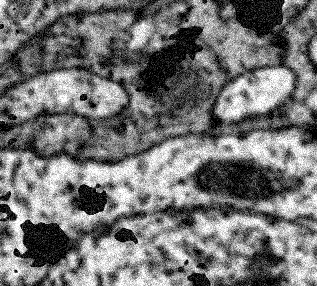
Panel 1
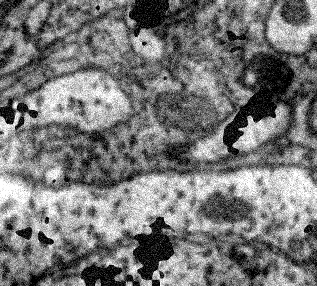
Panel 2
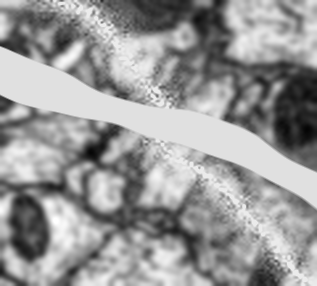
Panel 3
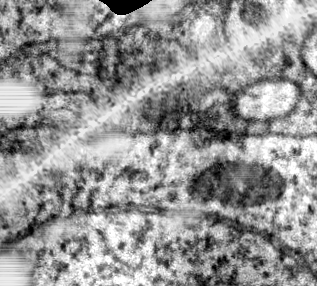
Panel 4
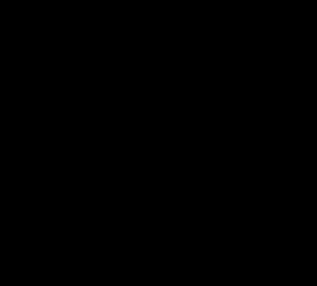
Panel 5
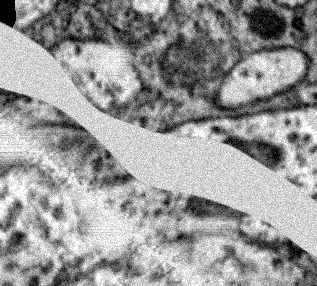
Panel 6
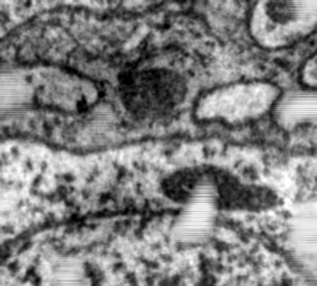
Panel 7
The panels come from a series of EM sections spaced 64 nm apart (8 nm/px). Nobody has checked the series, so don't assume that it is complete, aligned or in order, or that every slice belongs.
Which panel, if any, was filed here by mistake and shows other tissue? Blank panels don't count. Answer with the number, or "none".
3

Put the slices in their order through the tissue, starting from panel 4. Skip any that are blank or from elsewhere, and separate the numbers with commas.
4, 7, 1, 6, 2

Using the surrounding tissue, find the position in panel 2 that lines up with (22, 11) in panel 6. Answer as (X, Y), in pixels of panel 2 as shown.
(2, 62)

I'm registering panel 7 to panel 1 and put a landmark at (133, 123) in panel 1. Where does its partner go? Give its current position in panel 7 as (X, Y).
(98, 123)

